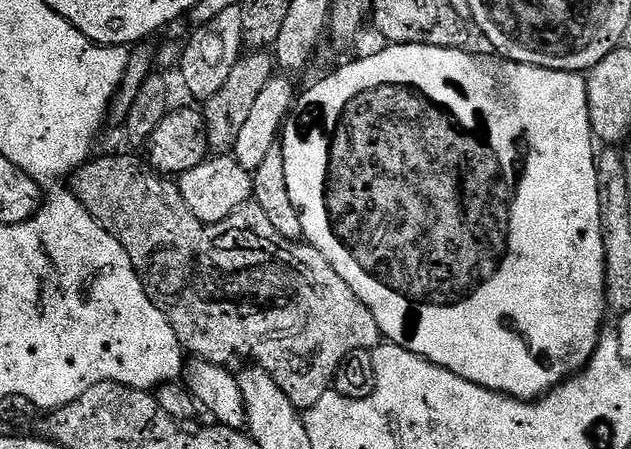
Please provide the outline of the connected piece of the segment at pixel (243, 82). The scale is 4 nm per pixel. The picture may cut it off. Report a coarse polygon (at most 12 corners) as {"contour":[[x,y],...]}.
{"contour":[[267,50],[241,54],[226,85],[203,104],[208,145],[235,152],[273,77]]}

